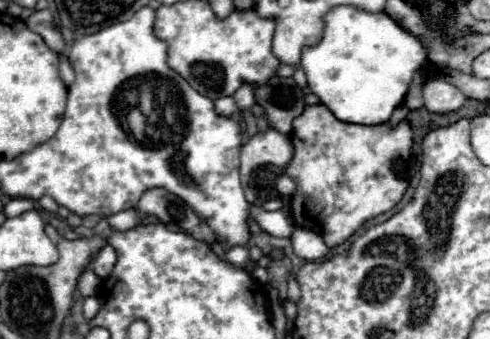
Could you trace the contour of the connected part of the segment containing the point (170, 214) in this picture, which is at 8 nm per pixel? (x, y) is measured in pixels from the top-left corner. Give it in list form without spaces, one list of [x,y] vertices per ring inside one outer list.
[[[162,187],[148,189],[138,201],[138,211],[146,215],[156,215],[164,223],[174,223],[178,229],[190,233],[198,241],[204,243],[216,241],[216,235],[212,233],[208,223],[200,221],[200,217],[196,217],[190,205],[186,205],[180,197],[168,193]]]

